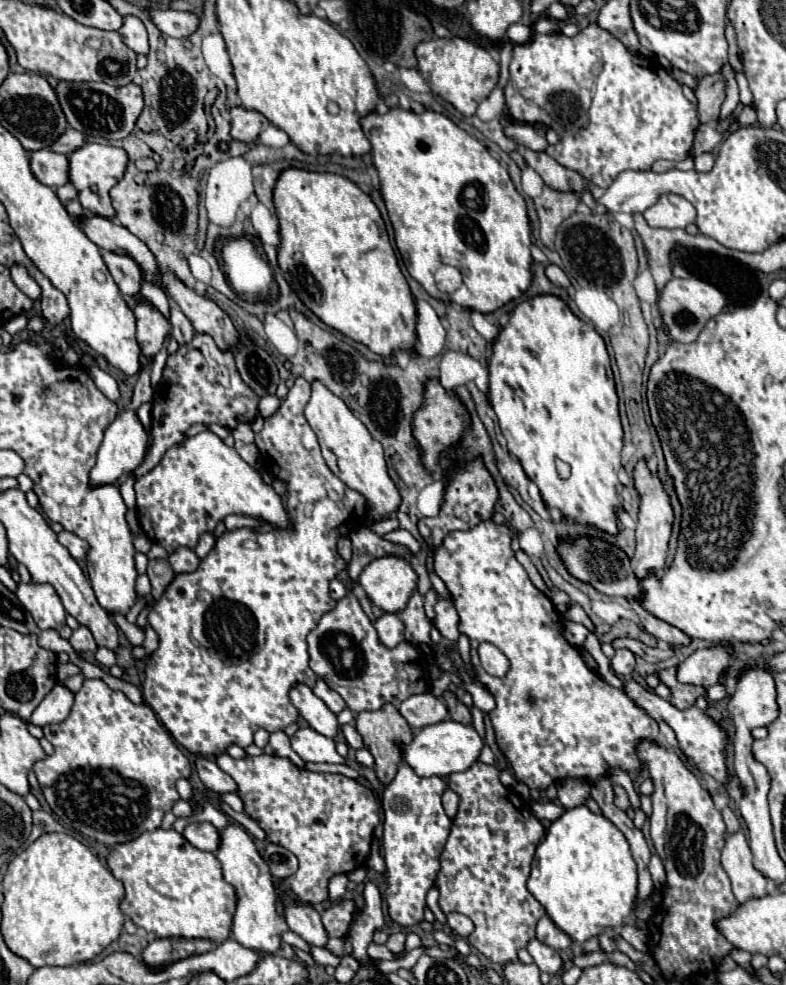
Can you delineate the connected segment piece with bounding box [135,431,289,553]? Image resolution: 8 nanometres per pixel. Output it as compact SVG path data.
M203 431L193 437L187 437L183 443L167 449L159 465L135 481L135 495L137 495L139 523L145 535L149 537L151 543L165 547L169 553L173 553L177 547L195 549L199 535L205 531L213 531L215 525L223 521L229 513L261 517L277 527L289 525L289 515L281 503L281 497L269 485L263 483L261 475L253 467L249 467L233 447L227 447L211 431Z

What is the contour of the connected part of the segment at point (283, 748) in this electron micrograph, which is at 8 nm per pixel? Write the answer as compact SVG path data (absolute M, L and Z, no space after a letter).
M275 731L269 737L269 743L263 749L269 755L281 755L281 757L289 757L297 767L305 767L305 761L301 761L301 757L291 749L289 745L289 737L283 731Z

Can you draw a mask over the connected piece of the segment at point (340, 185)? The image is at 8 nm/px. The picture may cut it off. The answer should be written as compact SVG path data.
M287 167L275 183L273 203L281 237L277 251L279 267L287 273L289 285L299 299L325 325L331 325L347 337L365 343L379 355L389 355L401 347L415 349L415 301L397 265L389 237L385 235L385 223L371 197L347 177Z

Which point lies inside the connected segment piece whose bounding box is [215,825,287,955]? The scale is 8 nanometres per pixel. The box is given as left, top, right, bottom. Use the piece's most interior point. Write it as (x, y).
(256, 925)

